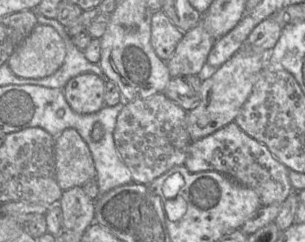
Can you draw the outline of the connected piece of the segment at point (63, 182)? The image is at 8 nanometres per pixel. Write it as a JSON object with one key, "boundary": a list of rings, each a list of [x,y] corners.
{"boundary":[[[68,128],[55,137],[54,155],[56,180],[63,191],[96,178],[92,154],[77,130]]]}

